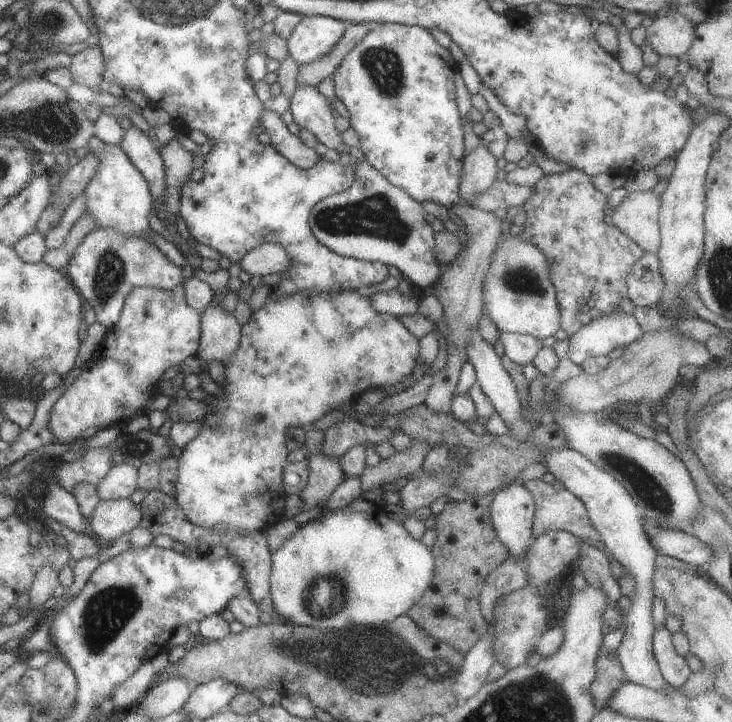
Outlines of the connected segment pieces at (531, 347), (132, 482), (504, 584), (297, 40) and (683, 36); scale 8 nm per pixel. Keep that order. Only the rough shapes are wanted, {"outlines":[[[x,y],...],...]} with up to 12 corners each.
{"outlines":[[[501,333],[502,355],[523,367],[542,350],[542,341]],[[114,465],[95,486],[101,500],[129,499],[138,469]],[[509,556],[488,576],[480,608],[488,624],[496,598],[524,588],[524,556]],[[307,15],[287,39],[298,64],[326,56],[353,24]],[[674,10],[656,15],[646,44],[686,58],[697,23]]]}

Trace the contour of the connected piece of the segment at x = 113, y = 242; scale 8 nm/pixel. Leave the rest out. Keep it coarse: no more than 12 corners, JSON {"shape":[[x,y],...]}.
{"shape":[[114,228],[86,234],[64,272],[107,329],[132,290],[188,269]]}

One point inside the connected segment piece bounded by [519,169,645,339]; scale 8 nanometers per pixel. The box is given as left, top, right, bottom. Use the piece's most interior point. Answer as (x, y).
(589, 261)

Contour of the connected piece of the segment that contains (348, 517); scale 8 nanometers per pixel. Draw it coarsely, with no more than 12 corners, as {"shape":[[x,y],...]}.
{"shape":[[383,508],[299,526],[272,607],[340,632],[405,615],[435,561]]}

